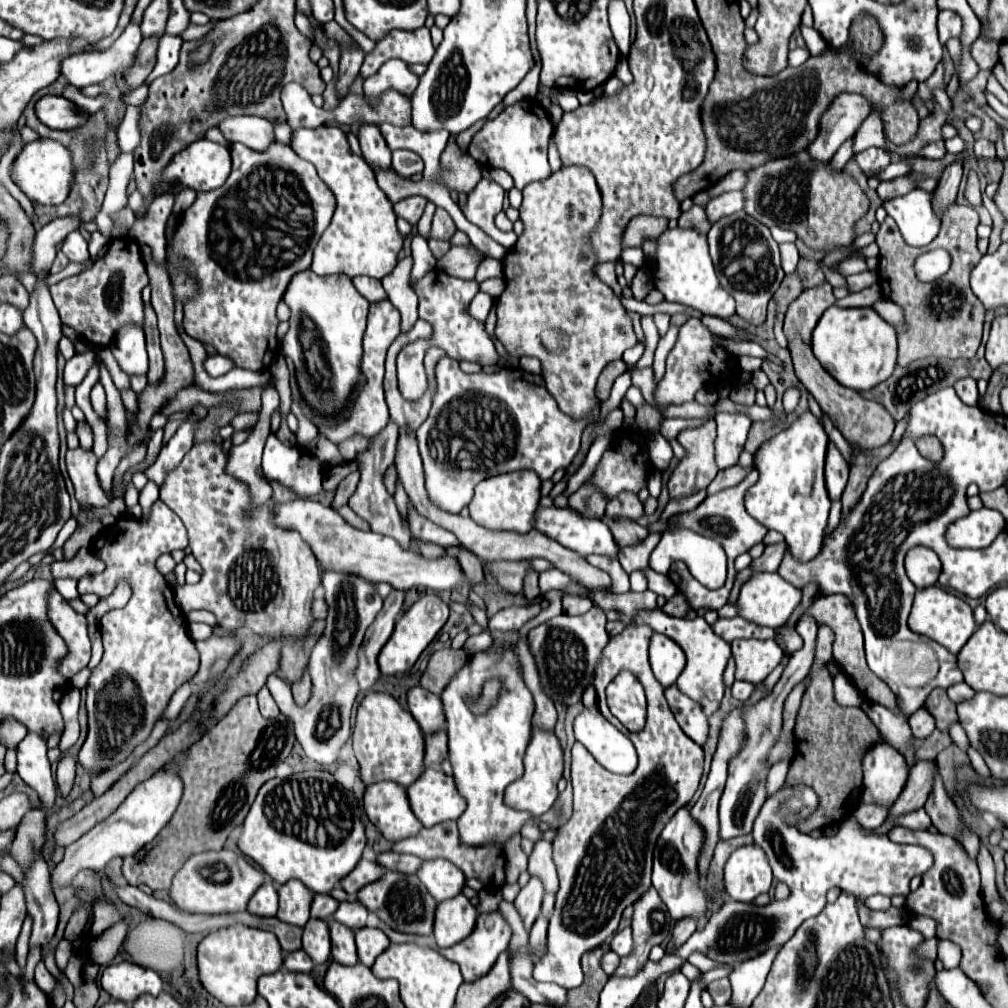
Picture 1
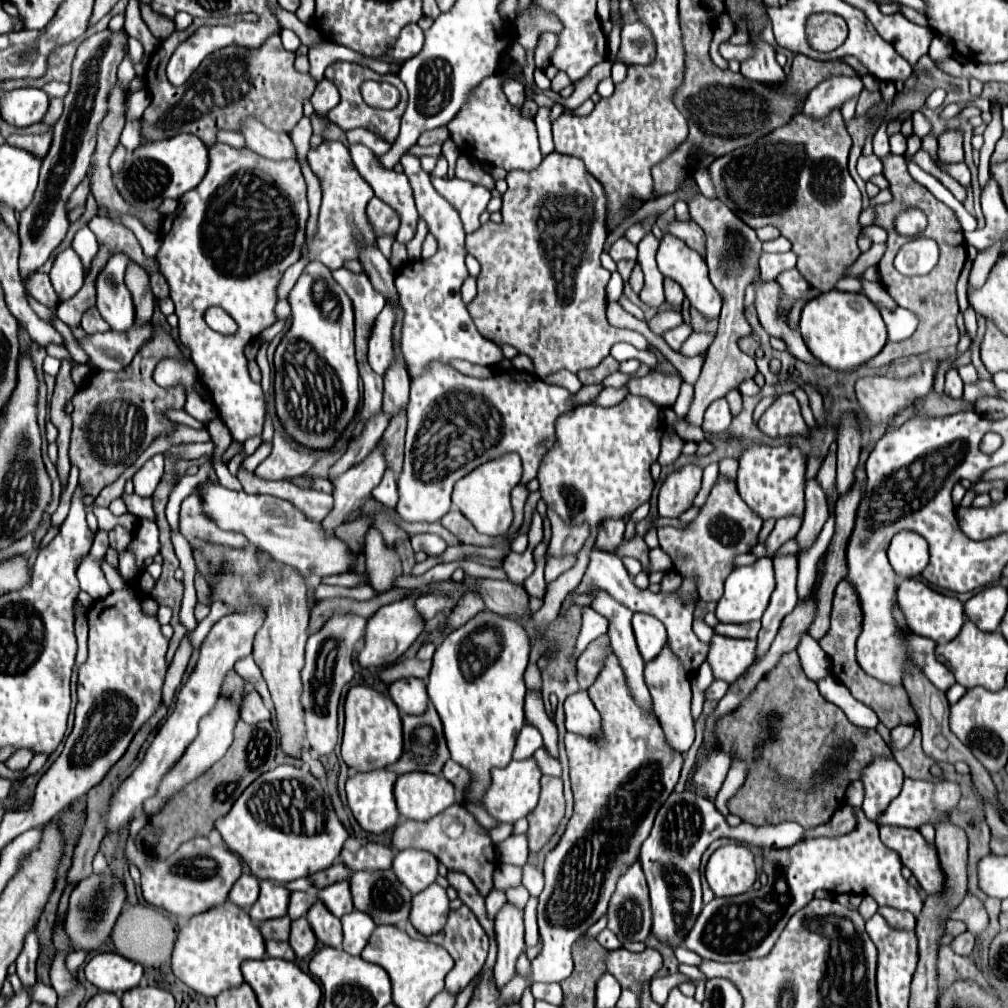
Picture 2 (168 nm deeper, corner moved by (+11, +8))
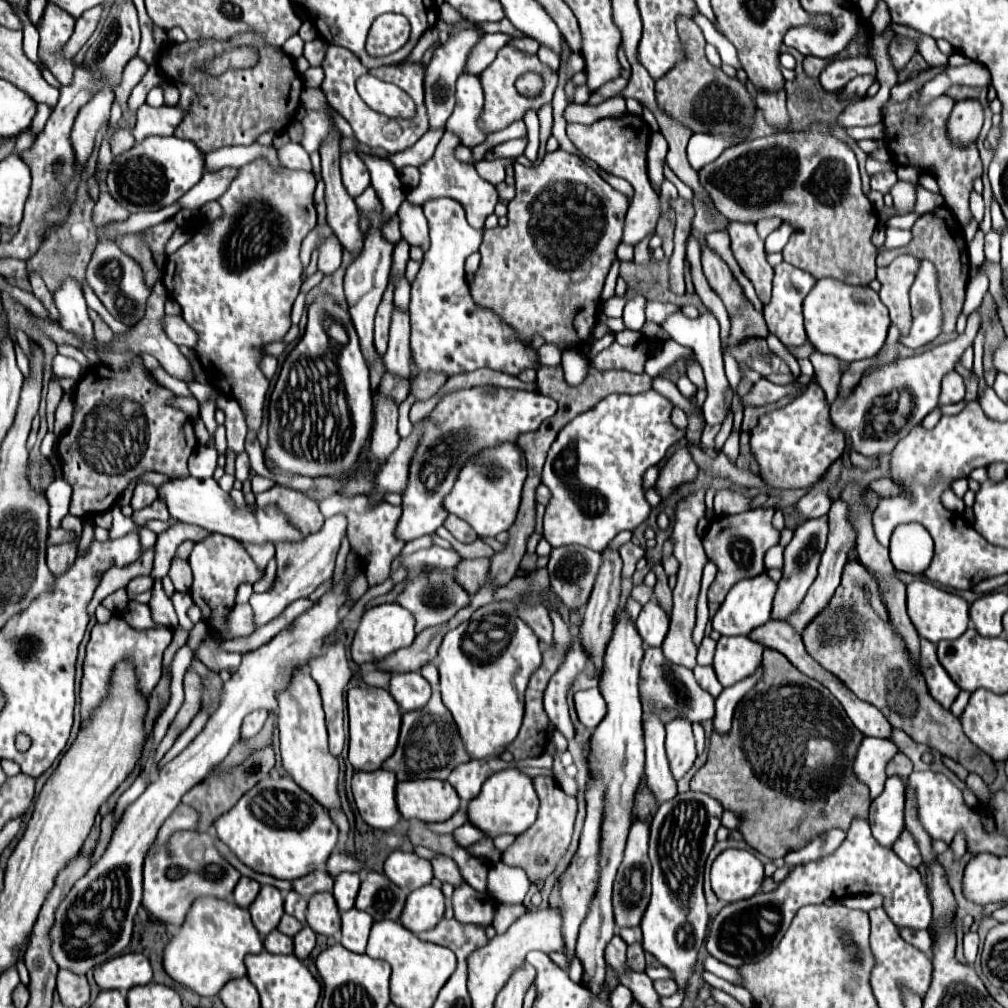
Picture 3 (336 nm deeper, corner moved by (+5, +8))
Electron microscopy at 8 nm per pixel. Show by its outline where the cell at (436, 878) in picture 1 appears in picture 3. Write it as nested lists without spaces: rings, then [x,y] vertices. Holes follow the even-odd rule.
[[[392,852],[384,864],[384,872],[394,880],[394,884],[410,892],[430,884],[434,878],[432,864],[414,852]]]

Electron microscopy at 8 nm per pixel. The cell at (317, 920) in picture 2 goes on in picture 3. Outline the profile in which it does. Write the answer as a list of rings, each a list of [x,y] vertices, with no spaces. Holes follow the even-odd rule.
[[[318,892],[318,896],[310,898],[306,922],[316,934],[332,938],[340,934],[340,914],[332,892]]]

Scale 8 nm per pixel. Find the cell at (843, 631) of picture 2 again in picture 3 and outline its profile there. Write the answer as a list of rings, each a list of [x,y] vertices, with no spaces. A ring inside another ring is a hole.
[[[860,562],[846,564],[838,592],[830,600],[830,608],[806,628],[802,640],[808,654],[820,666],[838,676],[860,700],[874,704],[894,728],[904,730],[912,740],[928,744],[960,762],[968,772],[976,772],[986,784],[996,778],[996,766],[992,766],[990,756],[966,738],[960,720],[930,696],[924,678],[914,672],[906,648],[902,648],[902,640],[894,636],[886,608],[882,608],[878,600],[876,580]]]

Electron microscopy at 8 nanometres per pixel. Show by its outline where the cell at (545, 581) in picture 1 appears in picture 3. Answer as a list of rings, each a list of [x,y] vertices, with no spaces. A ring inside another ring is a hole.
[[[654,390],[640,394],[610,394],[594,408],[578,414],[558,432],[542,472],[542,484],[546,484],[552,494],[544,512],[544,538],[552,548],[580,544],[602,552],[618,532],[634,530],[650,516],[652,506],[646,500],[642,484],[644,472],[658,464],[666,450],[682,438],[682,430],[670,422],[670,412],[672,402]]]

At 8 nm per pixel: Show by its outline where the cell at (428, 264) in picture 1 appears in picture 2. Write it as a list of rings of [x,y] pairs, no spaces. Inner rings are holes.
[[[352,144],[350,154],[352,154],[352,160],[354,160],[358,172],[372,186],[374,194],[382,202],[392,206],[396,210],[396,214],[400,216],[400,228],[398,228],[396,240],[402,244],[408,244],[416,234],[418,212],[414,206],[412,188],[410,188],[406,174],[396,174],[392,170],[384,170],[378,164],[374,152],[370,152],[362,144]]]

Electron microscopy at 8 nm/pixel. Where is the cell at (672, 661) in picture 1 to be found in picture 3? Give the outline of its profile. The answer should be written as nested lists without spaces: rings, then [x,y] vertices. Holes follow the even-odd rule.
[[[650,600],[646,606],[642,606],[642,612],[636,620],[636,628],[638,628],[638,634],[642,636],[644,646],[648,648],[662,646],[668,634],[668,616],[656,600]]]

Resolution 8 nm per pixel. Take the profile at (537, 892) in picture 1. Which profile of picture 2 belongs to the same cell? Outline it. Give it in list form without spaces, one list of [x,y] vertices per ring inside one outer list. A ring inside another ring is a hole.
[[[506,904],[494,922],[496,942],[498,942],[498,958],[494,964],[494,980],[496,988],[504,988],[512,976],[516,976],[516,960],[526,950],[524,946],[524,912]]]

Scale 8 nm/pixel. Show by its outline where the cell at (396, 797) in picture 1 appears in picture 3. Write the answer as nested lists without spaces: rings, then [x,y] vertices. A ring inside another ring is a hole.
[[[388,770],[356,772],[352,776],[352,794],[362,820],[378,830],[390,830],[402,818],[396,808],[396,776]]]

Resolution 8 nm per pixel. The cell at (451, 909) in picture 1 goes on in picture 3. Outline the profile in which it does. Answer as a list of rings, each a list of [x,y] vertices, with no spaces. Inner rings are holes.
[[[432,884],[422,886],[408,894],[406,912],[402,912],[402,924],[414,934],[432,930],[444,918],[444,908],[446,898],[442,890],[434,888]]]

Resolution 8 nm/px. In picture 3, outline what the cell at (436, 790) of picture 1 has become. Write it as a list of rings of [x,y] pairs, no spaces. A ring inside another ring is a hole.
[[[406,780],[396,786],[396,804],[406,820],[448,820],[458,808],[458,792],[442,780]]]

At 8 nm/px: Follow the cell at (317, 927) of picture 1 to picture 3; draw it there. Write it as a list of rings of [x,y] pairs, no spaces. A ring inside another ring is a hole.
[[[304,926],[296,936],[294,936],[294,954],[304,960],[308,958],[308,954],[312,952],[312,948],[316,946],[316,934],[312,932],[310,926]]]

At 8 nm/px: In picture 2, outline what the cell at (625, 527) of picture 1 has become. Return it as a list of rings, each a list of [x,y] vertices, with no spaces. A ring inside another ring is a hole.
[[[638,536],[632,538],[630,542],[622,542],[620,548],[618,548],[618,556],[632,556],[632,558],[640,560],[644,572],[648,570],[648,564],[650,564],[650,560],[648,560],[648,552],[650,552],[648,546],[646,546],[644,540],[638,538]]]

